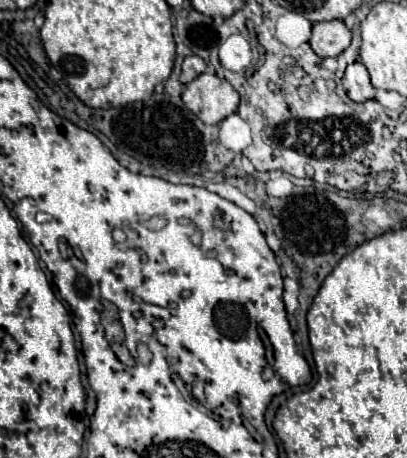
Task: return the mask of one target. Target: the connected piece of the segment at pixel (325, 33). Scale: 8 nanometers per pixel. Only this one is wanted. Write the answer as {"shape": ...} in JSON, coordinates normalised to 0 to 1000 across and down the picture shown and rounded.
{"shape":[[[806,44],[767,52],[767,83],[757,96],[786,127],[801,127],[845,114],[860,100],[860,83],[865,74],[840,44]]]}

